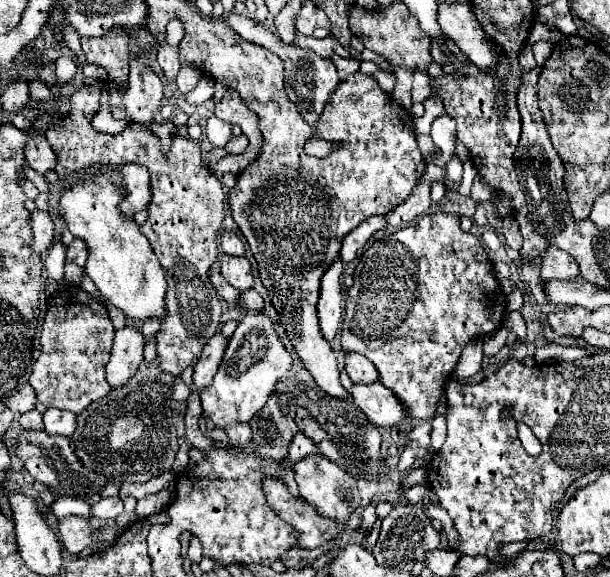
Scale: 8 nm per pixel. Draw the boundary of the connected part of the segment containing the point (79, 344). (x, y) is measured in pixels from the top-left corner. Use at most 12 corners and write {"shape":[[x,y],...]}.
{"shape":[[62,284],[48,298],[30,376],[38,402],[80,414],[110,386],[104,302]]}

